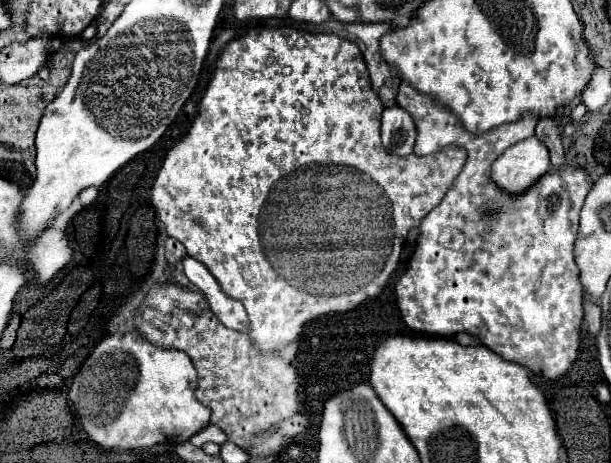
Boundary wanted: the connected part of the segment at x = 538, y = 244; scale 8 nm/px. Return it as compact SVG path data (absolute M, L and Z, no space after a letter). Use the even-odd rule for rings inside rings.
M401 84L397 104L405 108L415 126L415 154L426 156L445 146L461 146L467 150L467 164L453 182L445 198L419 224L417 248L403 276L395 282L395 294L401 318L415 334L426 337L451 338L459 332L473 334L483 346L509 362L541 374L545 378L563 376L579 350L581 322L583 322L583 294L573 258L573 246L579 226L579 210L591 188L591 178L583 168L565 166L559 172L545 174L535 186L521 196L507 196L489 178L491 164L517 140L529 138L535 132L537 118L525 116L515 124L495 128L487 134L467 134L459 120L429 96L419 94L413 86Z

